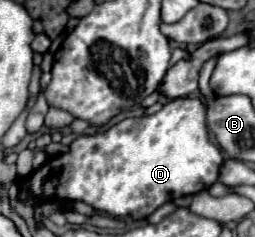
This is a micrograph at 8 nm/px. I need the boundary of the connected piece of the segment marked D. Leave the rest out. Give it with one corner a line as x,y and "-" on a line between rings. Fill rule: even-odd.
182,97
166,103
154,115
124,119
118,125
110,127
106,133
92,137
78,137
70,145
68,153
50,159
20,183
20,199
32,195
44,199
58,197
66,201
84,201
96,211
104,211
112,217
130,215
134,219
144,219
168,201
208,189
212,183
216,183
222,161
224,159
220,149
210,141
208,135
204,103
196,97

